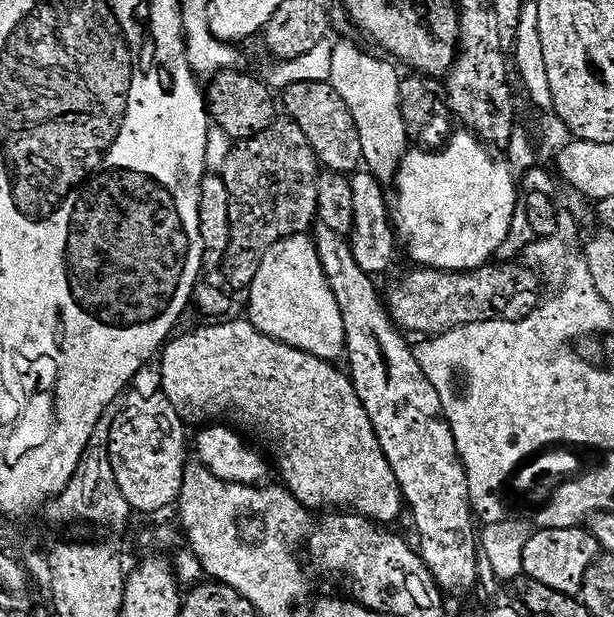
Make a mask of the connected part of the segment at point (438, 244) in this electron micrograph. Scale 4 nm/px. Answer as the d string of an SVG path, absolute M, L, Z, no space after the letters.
M459 130L447 139L448 146L440 153L432 152L414 152L409 151L402 160L402 166L398 170L398 176L394 181L394 188L398 192L398 204L394 206L394 224L399 237L406 242L406 246L417 265L427 269L445 270L447 273L465 273L468 270L477 270L481 266L487 265L496 255L496 252L502 242L506 240L511 228L514 212L520 203L520 194L518 197L517 181L512 176L511 168L505 159L494 158L493 154L474 134L467 130Z

